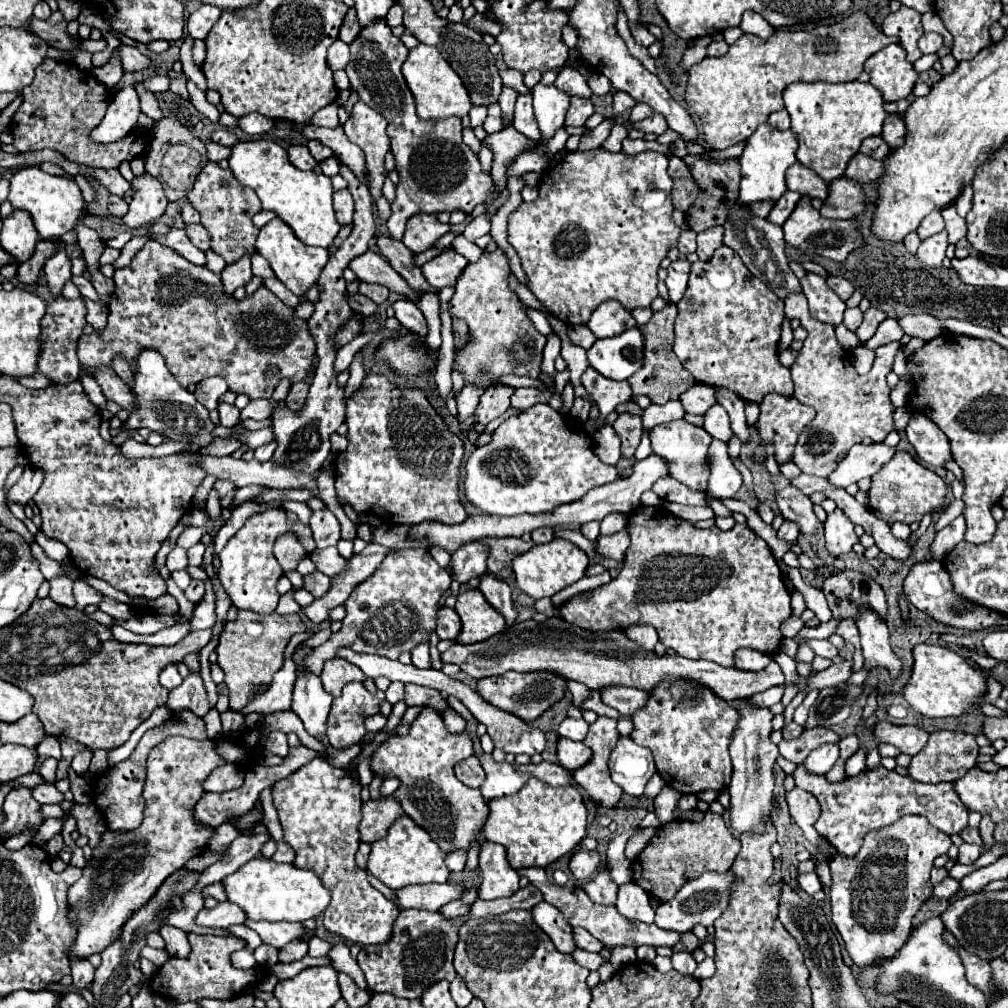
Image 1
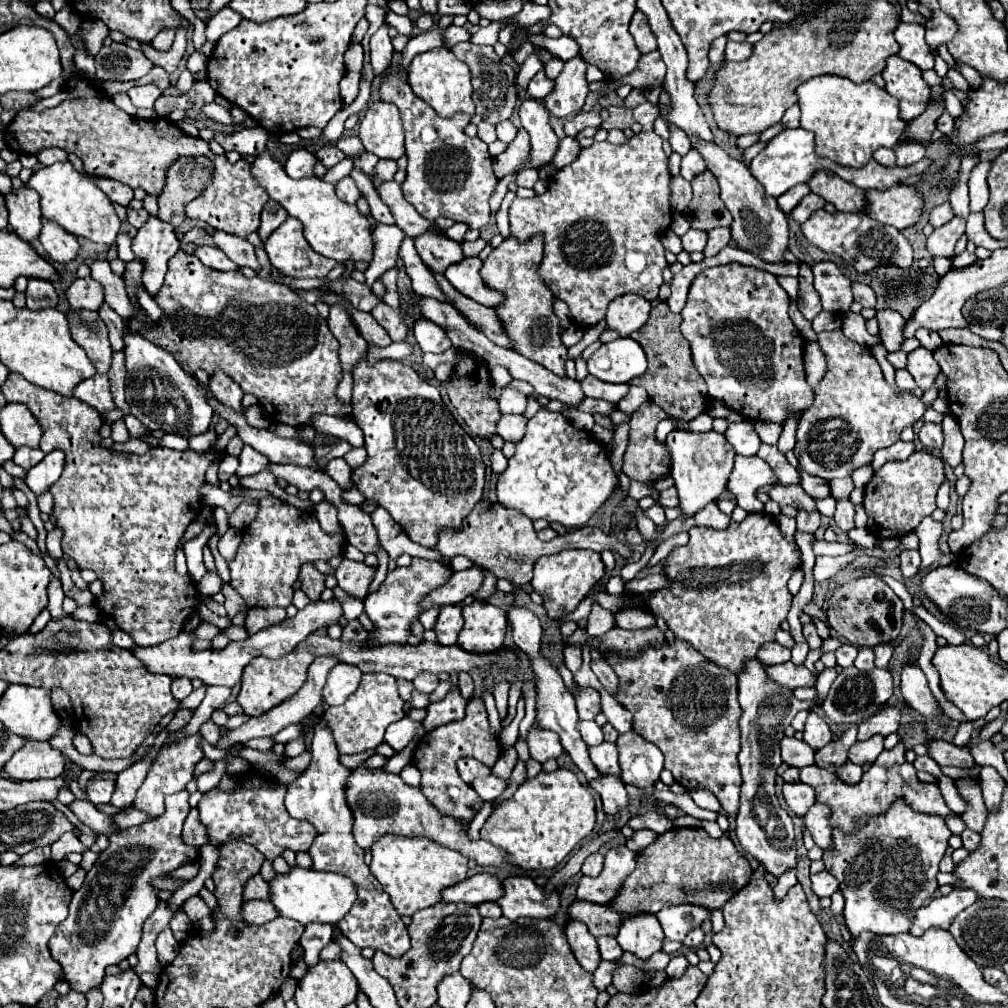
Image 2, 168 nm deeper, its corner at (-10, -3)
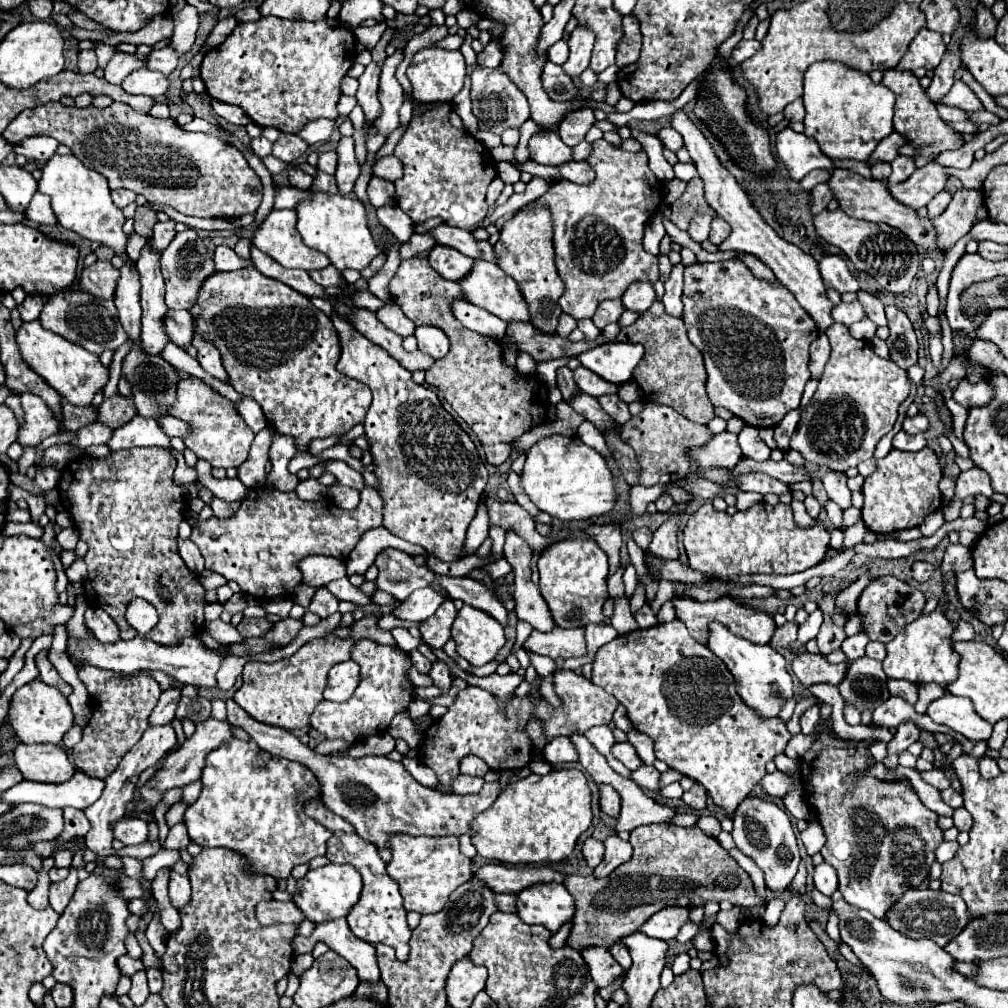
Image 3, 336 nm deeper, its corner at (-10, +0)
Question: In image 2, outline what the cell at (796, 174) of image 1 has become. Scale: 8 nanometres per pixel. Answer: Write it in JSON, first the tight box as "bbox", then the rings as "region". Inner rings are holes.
{"bbox":[808,169,864,213],"region":[[[820,169],[810,177],[808,187],[812,193],[818,193],[824,201],[832,203],[838,211],[860,213],[864,209],[864,191],[840,179],[836,173]]]}

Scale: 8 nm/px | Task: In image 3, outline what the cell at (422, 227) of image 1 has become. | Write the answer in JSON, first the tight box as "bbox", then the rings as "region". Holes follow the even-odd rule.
{"bbox":[428,246,474,280],"region":[[[434,246],[432,252],[428,254],[428,260],[430,260],[430,266],[446,280],[462,280],[466,278],[466,274],[470,274],[472,270],[472,264],[474,260],[466,258],[464,254],[460,254],[458,250],[452,250],[448,246]]]}

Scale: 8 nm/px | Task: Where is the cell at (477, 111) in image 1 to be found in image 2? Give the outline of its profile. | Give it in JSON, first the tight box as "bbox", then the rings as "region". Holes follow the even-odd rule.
{"bbox":[478,121,496,143],"region":[[[482,121],[482,123],[478,125],[478,137],[480,137],[484,143],[492,143],[492,141],[496,141],[496,131],[494,131],[494,125],[490,125],[490,123]]]}

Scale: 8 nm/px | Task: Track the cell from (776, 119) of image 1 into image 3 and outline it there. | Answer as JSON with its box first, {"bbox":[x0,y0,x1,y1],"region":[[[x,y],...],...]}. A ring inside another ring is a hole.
{"bbox":[784,98,804,122],"region":[[[802,98],[794,100],[792,104],[788,104],[784,108],[784,116],[790,120],[790,122],[802,122],[804,120],[804,104],[802,104]]]}

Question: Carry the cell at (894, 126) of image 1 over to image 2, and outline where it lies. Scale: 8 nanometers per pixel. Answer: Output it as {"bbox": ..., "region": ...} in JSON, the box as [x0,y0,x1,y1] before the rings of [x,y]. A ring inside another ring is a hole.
{"bbox":[894,141,926,167],"region":[[[898,141],[894,147],[894,153],[896,153],[896,165],[906,167],[906,165],[914,165],[920,159],[924,159],[926,147],[914,145],[914,141]]]}

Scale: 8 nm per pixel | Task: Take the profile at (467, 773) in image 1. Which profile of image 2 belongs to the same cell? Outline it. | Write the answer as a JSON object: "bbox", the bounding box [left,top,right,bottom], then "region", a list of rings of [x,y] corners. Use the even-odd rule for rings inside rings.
{"bbox":[458,757,490,783],"region":[[[468,757],[468,759],[460,759],[460,761],[458,761],[458,773],[460,773],[460,777],[462,777],[466,783],[470,783],[470,781],[474,781],[474,779],[478,779],[478,777],[490,775],[490,767],[486,767],[486,765],[482,765],[480,761]]]}

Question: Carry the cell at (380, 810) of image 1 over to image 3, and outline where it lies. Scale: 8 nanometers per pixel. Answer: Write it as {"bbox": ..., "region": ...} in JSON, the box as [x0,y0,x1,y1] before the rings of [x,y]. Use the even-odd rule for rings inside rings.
{"bbox":[226,700,500,848],"region":[[[226,700],[226,720],[234,726],[240,726],[248,736],[266,752],[296,760],[308,766],[322,784],[322,804],[334,814],[348,820],[356,832],[372,842],[378,848],[388,848],[390,838],[394,834],[410,834],[410,836],[460,836],[470,834],[470,822],[490,808],[500,794],[500,778],[482,786],[478,794],[442,794],[438,790],[430,790],[410,778],[410,772],[400,764],[386,756],[324,756],[316,754],[312,748],[302,744],[292,732],[262,724],[246,714],[234,700]]]}

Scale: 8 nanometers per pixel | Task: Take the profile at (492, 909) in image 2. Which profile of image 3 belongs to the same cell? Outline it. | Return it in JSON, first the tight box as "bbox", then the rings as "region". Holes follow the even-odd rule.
{"bbox":[496,894,516,912],"region":[[[496,894],[496,902],[502,912],[516,912],[516,896],[514,894]]]}

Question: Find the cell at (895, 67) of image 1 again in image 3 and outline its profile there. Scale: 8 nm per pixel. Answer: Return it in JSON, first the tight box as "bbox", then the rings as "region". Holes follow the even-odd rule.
{"bbox":[882,70,964,168],"region":[[[890,70],[890,72],[884,72],[882,84],[888,90],[892,90],[894,96],[896,96],[894,130],[898,134],[902,134],[908,140],[910,146],[916,148],[916,156],[914,156],[916,168],[922,168],[924,164],[932,162],[944,150],[956,150],[956,148],[964,146],[964,138],[962,138],[960,132],[952,130],[952,126],[948,126],[948,130],[944,130],[944,120],[940,118],[936,104],[930,104],[930,98],[926,98],[926,92],[920,88],[920,82],[914,74]]]}

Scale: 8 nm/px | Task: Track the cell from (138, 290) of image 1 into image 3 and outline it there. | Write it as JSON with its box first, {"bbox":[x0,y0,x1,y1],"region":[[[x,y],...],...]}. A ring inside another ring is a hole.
{"bbox":[190,268,372,452],"region":[[[256,268],[216,272],[202,284],[198,302],[190,312],[196,314],[194,332],[212,338],[208,330],[218,328],[218,350],[228,372],[228,382],[234,386],[234,390],[256,400],[268,420],[268,426],[278,434],[296,438],[294,444],[298,446],[298,450],[308,452],[310,440],[342,436],[352,426],[364,422],[364,416],[372,402],[370,388],[358,380],[346,378],[336,370],[336,362],[340,358],[338,334],[330,318],[322,310],[314,310],[314,304],[304,294],[298,294],[294,288],[274,278],[266,278]]]}

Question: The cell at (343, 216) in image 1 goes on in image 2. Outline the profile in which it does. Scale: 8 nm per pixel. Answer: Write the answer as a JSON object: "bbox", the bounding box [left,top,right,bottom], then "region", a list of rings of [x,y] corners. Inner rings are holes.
{"bbox":[336,177,360,205],"region":[[[344,177],[340,183],[336,183],[336,195],[350,205],[356,205],[356,201],[360,199],[360,191],[350,177]]]}

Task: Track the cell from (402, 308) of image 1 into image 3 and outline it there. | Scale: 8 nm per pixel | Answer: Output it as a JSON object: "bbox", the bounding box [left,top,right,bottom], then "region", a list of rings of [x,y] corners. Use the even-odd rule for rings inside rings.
{"bbox":[414,326,450,360],"region":[[[418,326],[414,336],[418,340],[418,348],[422,352],[430,354],[434,360],[444,358],[450,350],[450,342],[448,342],[446,334],[442,334],[442,330],[438,330],[434,326]]]}

